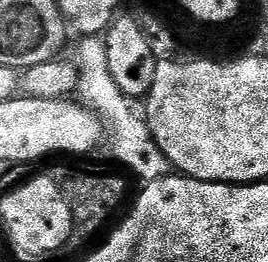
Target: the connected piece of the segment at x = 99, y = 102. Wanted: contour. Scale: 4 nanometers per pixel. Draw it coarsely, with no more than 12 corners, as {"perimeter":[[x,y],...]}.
{"perimeter":[[105,45],[79,47],[78,98],[105,147],[144,184],[172,174],[151,130],[109,73]]}

